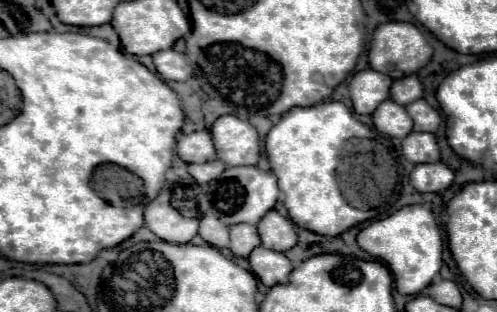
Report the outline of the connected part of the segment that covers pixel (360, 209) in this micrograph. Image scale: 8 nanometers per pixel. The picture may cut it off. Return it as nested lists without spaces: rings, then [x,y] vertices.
[[[320,102],[308,108],[288,110],[276,126],[266,136],[266,154],[272,172],[278,178],[278,186],[284,194],[284,206],[292,222],[324,236],[338,236],[348,228],[378,216],[380,206],[384,206],[396,188],[396,162],[390,154],[390,144],[382,134],[356,124],[356,130],[346,126],[344,132],[344,104],[342,102]]]

